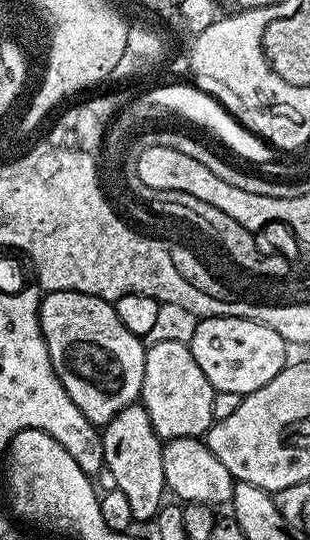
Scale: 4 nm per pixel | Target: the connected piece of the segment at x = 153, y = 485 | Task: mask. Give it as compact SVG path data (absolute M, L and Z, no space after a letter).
M144 405L125 407L101 433L104 467L113 472L117 488L126 495L134 521L139 524L154 521L163 506L167 487L163 472L163 442L155 434Z

